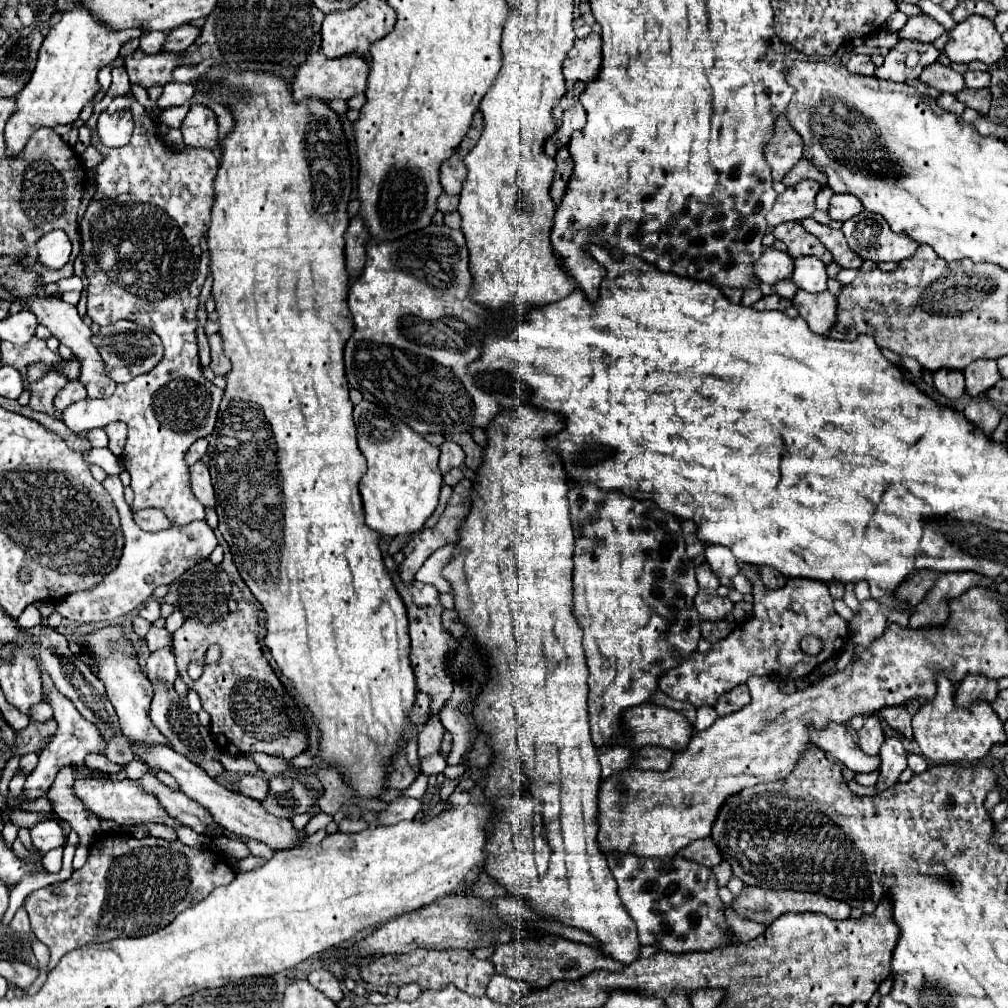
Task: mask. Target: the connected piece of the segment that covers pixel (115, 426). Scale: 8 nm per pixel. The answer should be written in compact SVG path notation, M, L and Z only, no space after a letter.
M110 423L104 427L108 439L110 439L110 445L108 449L120 457L122 455L122 449L124 449L124 443L126 443L127 438L127 425L125 423Z

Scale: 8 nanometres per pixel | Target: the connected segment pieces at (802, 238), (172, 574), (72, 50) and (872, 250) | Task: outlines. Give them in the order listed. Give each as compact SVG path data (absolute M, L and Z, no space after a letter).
M786 221L782 225L776 225L772 233L778 241L782 241L788 247L788 255L792 259L814 255L826 265L832 263L832 253L814 235L810 235L798 221Z
M106 477L106 481L102 485L110 493L110 497L118 509L122 533L124 533L124 551L122 551L122 557L118 561L118 567L112 573L108 573L108 577L104 577L98 585L94 585L86 591L70 593L64 601L56 603L56 611L62 617L66 617L78 625L82 625L82 623L106 623L106 621L118 619L126 613L132 613L136 607L140 607L154 593L154 589L158 585L168 585L168 583L176 581L182 573L192 569L192 565L206 561L218 545L216 535L208 527L206 521L194 521L194 523L184 525L184 527L172 525L170 529L158 531L158 533L142 531L134 523L132 511L122 497L122 493L124 493L122 481L118 477Z
M74 7L72 11L66 11L60 21L50 29L46 35L38 63L34 69L34 77L28 81L28 85L14 97L16 109L12 117L6 123L6 155L16 157L24 151L24 143L28 137L40 129L40 127L56 127L74 123L88 101L94 99L94 95L100 91L98 85L98 73L102 67L112 63L118 57L120 47L140 37L144 31L140 29L126 29L126 31L108 31L102 23L96 21L86 9Z
M862 211L856 217L844 221L842 233L846 235L848 245L862 259L880 261L904 261L912 257L918 249L918 243L904 233L894 233L888 223L870 211Z

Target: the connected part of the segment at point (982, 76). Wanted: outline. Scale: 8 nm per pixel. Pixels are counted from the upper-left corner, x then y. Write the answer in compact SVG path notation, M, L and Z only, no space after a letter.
M966 71L964 81L968 89L984 89L990 85L990 73L988 71Z

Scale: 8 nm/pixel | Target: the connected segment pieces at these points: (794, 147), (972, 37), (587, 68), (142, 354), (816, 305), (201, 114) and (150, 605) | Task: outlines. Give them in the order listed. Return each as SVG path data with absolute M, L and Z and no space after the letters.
M782 115L776 121L776 135L766 145L766 159L772 167L774 181L782 181L784 175L802 159L802 137L788 125L786 117Z
M972 15L950 31L944 53L952 63L982 61L984 65L994 65L1006 55L1006 45L990 19Z
M590 33L584 39L576 39L574 47L568 51L564 63L562 63L562 73L566 87L572 89L574 83L586 83L594 81L598 77L602 63L602 37L599 33Z
M118 321L114 325L100 327L98 335L92 337L92 343L102 355L104 371L116 383L128 383L130 379L152 371L152 367L156 367L158 361L162 361L164 357L164 347L162 347L160 337L152 329L132 323L132 321Z
M800 289L792 299L792 305L798 309L800 317L808 323L808 327L818 335L828 335L830 327L836 323L838 299L830 291L812 295Z
M192 105L182 123L184 143L192 149L214 149L218 145L216 115L202 105Z
M148 601L148 603L140 609L138 615L140 615L142 619L154 623L156 619L160 619L160 603L158 603L158 601Z

